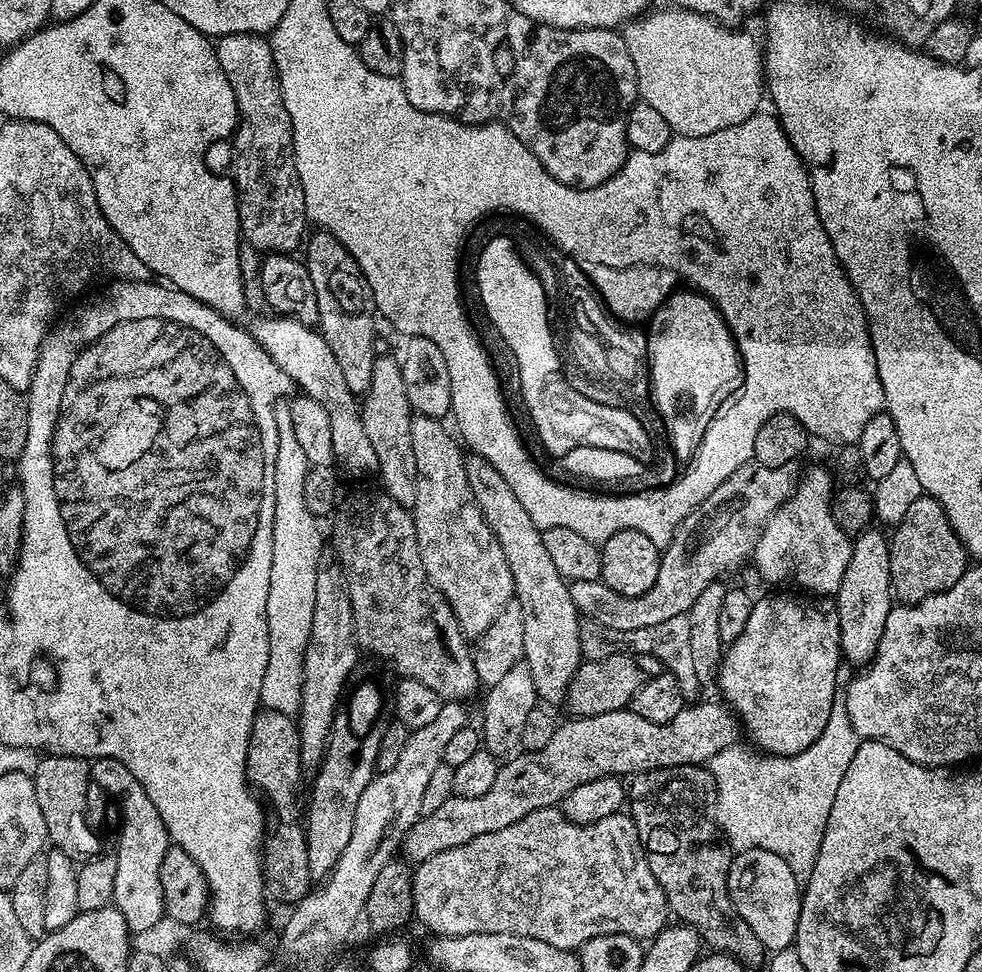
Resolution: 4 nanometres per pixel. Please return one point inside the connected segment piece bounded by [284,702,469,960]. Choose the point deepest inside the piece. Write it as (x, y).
(389, 807)

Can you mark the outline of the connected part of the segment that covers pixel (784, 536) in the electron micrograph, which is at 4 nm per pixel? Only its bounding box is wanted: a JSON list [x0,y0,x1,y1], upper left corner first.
[754,467,852,598]

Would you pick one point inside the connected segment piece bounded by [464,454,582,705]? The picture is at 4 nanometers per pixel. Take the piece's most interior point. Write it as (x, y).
(550, 623)

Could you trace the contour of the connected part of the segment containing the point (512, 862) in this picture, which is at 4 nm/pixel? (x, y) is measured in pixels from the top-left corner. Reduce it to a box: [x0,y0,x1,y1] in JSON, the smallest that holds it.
[412,807,670,950]

